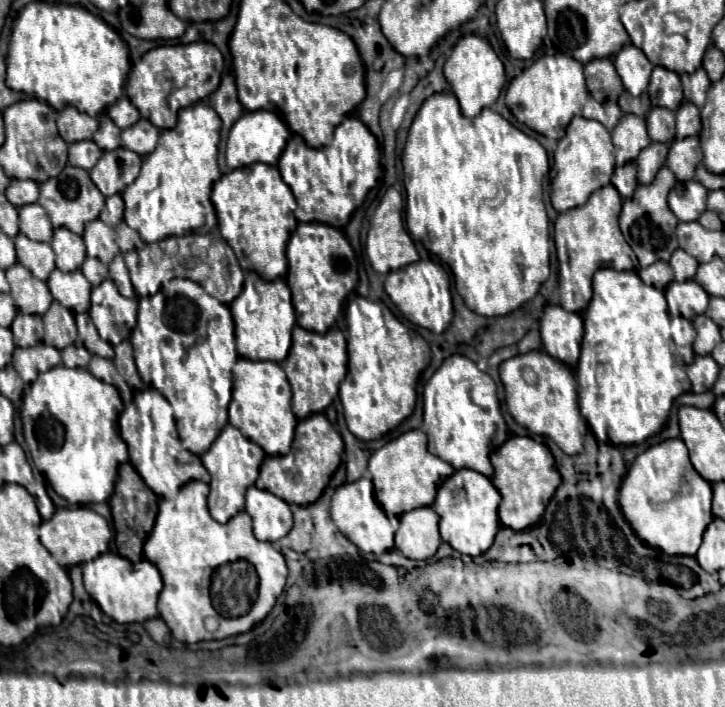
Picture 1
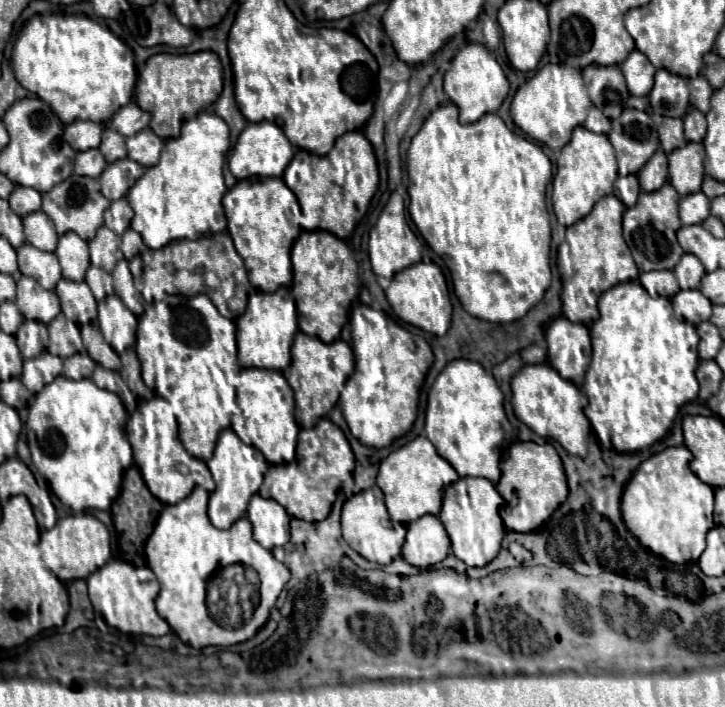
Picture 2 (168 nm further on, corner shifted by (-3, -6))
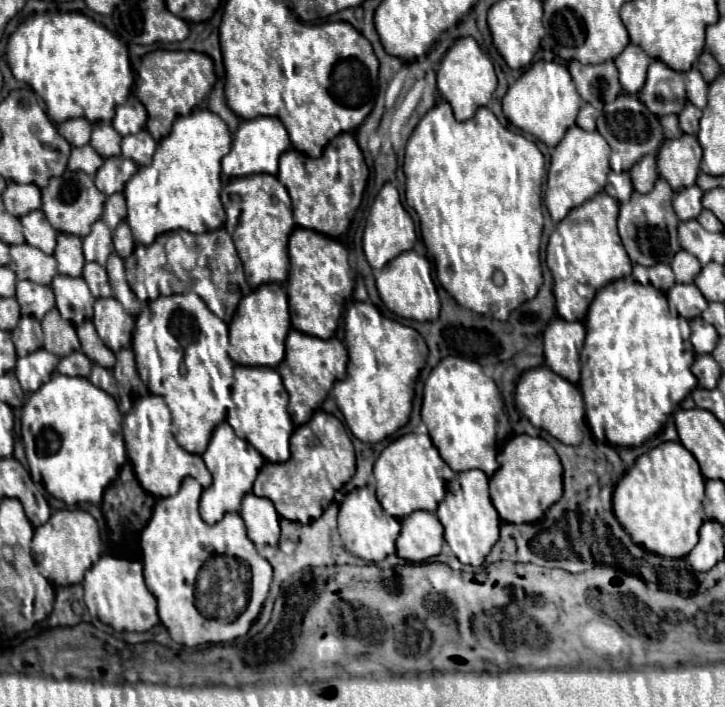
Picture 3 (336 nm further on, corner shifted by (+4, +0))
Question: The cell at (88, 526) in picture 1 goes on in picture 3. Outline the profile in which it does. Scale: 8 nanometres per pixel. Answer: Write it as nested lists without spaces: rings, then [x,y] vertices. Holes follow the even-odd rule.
[[[80,508],[74,510],[58,510],[58,512],[54,512],[54,514],[50,516],[50,520],[48,520],[44,526],[40,526],[40,528],[34,530],[32,556],[34,556],[36,564],[38,564],[38,568],[48,576],[48,580],[50,580],[52,584],[58,584],[58,586],[68,586],[68,584],[78,584],[78,582],[82,582],[84,572],[101,557],[103,551],[104,546],[102,550],[102,540],[96,520],[92,518],[92,514],[88,514],[87,511]]]

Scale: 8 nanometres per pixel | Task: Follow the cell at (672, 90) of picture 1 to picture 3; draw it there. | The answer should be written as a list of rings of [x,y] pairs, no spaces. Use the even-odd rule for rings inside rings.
[[[654,60],[648,66],[648,76],[644,88],[640,90],[640,100],[656,116],[678,114],[686,104],[682,74],[668,68],[664,62]]]

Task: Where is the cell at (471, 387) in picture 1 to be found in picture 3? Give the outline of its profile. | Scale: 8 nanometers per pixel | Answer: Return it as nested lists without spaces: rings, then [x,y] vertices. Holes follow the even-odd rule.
[[[458,356],[442,358],[424,382],[422,422],[426,424],[442,460],[454,472],[472,468],[482,470],[486,476],[496,472],[498,442],[508,438],[510,424],[504,416],[504,404],[498,396],[498,388],[494,380],[482,372],[480,364]]]

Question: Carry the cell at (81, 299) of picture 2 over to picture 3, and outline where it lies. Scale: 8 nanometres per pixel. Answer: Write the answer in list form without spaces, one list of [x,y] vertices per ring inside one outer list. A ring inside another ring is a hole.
[[[58,274],[52,280],[52,290],[56,294],[56,308],[64,320],[72,324],[92,320],[92,306],[96,298],[88,292],[88,286],[82,278]]]

